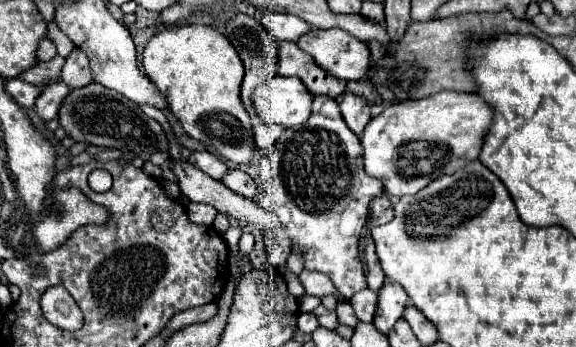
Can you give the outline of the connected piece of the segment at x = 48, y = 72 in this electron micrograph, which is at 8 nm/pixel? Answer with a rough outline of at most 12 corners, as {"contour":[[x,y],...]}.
{"contour":[[62,56],[38,62],[18,78],[28,84],[60,78]]}

